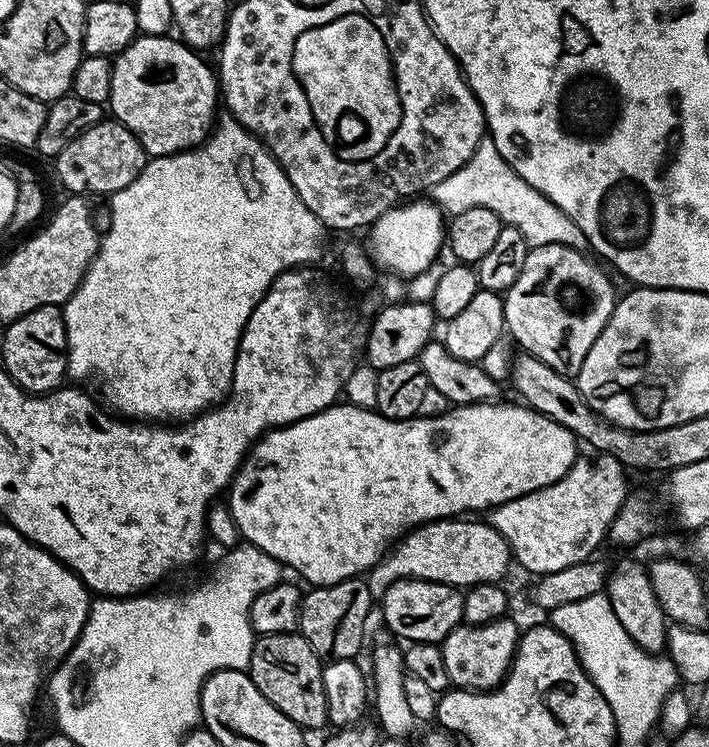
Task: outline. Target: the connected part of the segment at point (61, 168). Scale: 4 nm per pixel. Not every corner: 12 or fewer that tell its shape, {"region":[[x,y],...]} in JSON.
{"region":[[105,118],[54,157],[72,194],[130,186],[150,157]]}

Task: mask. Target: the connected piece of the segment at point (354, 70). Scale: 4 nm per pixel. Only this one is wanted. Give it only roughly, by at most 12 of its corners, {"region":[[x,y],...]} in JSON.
{"region":[[385,44],[294,49],[320,137],[343,160],[400,125]]}

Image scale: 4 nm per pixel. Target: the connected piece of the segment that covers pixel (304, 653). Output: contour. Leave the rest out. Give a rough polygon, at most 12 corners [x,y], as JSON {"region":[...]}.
{"region":[[299,631],[257,635],[246,671],[286,718],[328,724],[324,664]]}

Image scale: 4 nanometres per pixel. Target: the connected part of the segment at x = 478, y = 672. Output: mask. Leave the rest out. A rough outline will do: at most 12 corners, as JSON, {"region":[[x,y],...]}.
{"region":[[512,618],[461,623],[439,645],[449,685],[497,688],[522,635]]}

